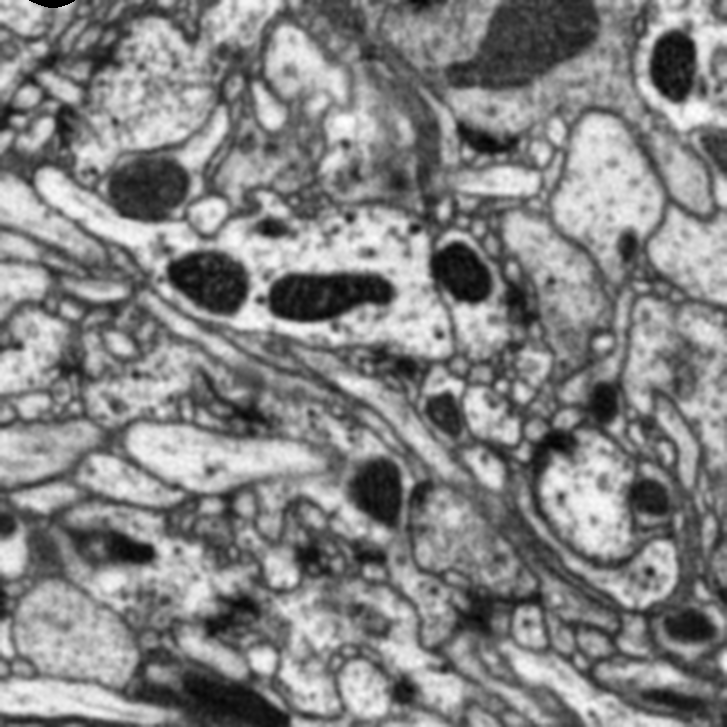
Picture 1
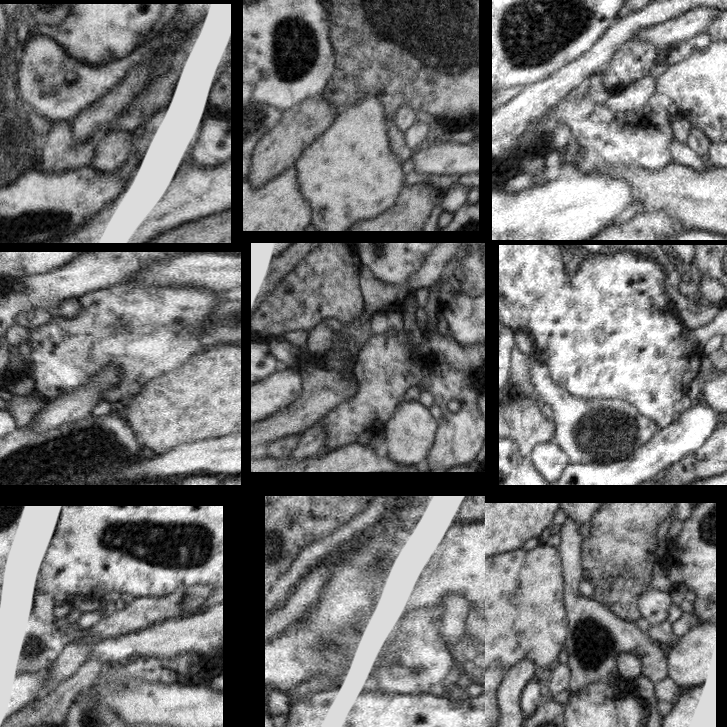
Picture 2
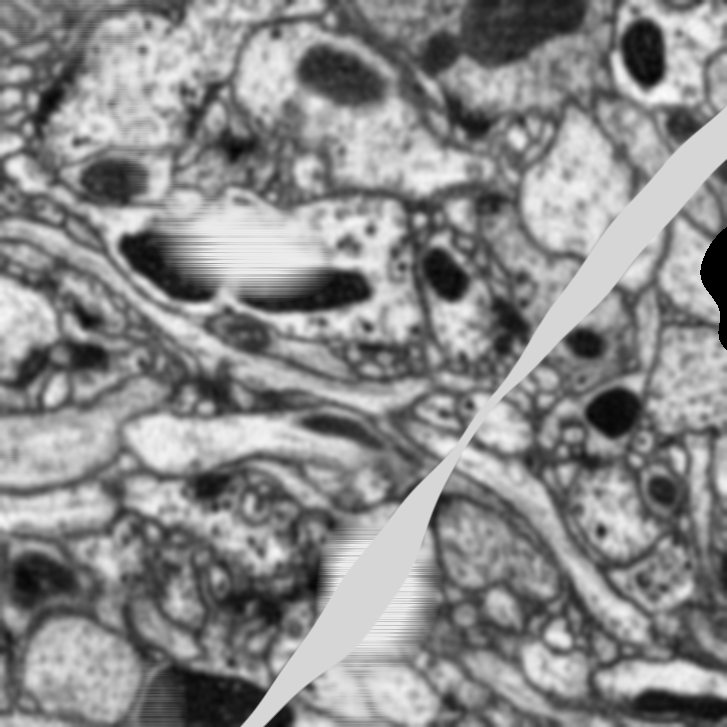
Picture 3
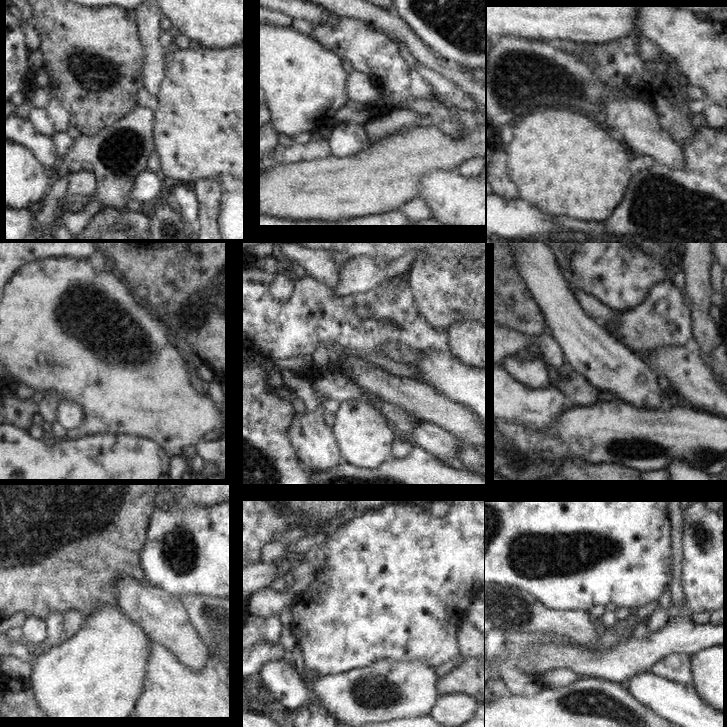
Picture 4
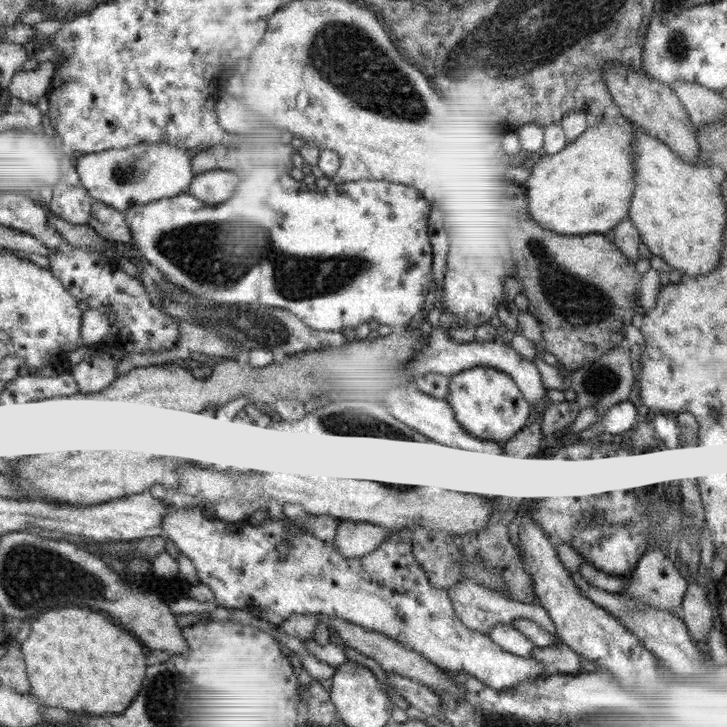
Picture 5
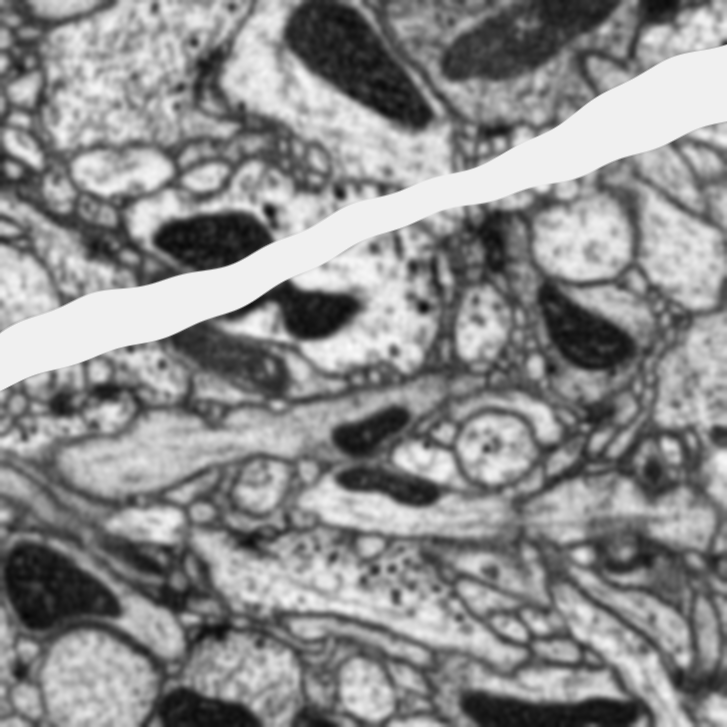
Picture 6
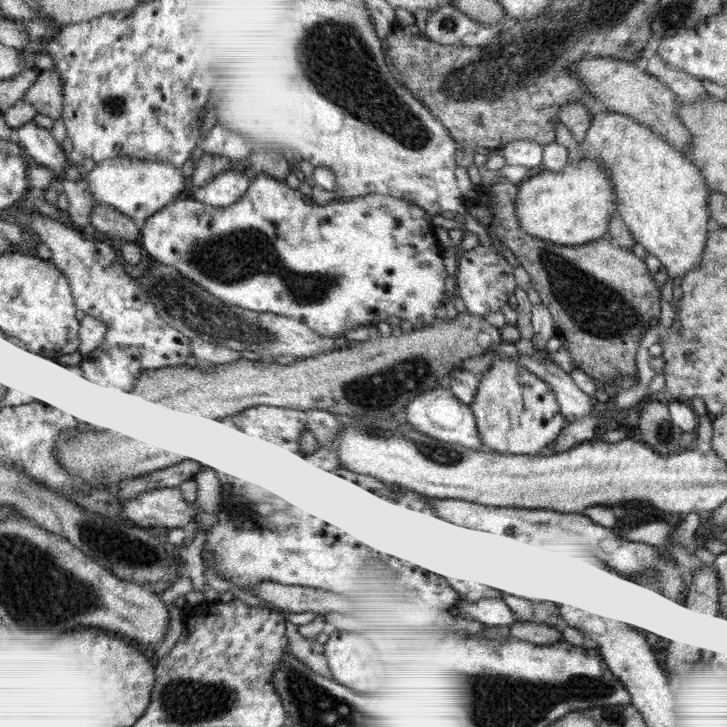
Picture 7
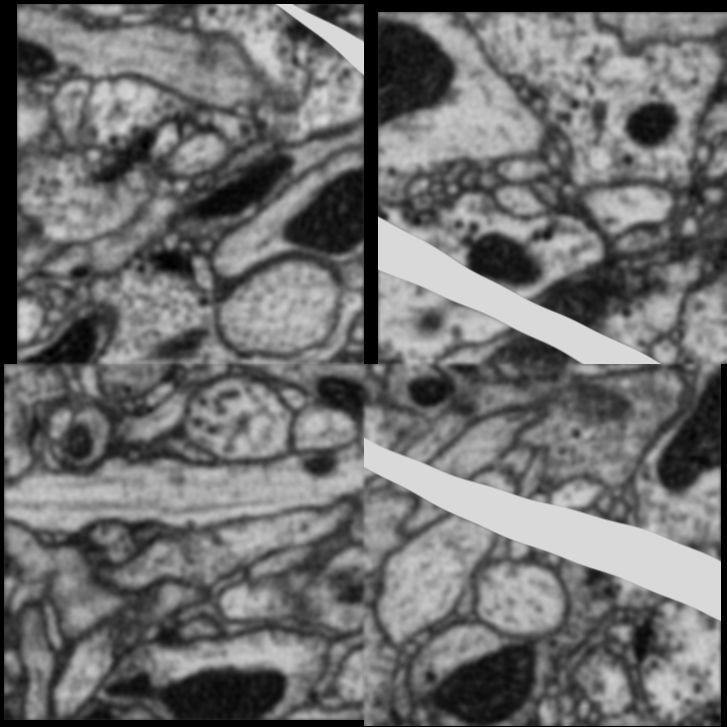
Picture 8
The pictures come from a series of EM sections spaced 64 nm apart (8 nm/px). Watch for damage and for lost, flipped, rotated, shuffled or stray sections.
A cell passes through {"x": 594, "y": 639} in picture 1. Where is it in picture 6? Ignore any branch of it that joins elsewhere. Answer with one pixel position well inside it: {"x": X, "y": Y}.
{"x": 559, "y": 651}

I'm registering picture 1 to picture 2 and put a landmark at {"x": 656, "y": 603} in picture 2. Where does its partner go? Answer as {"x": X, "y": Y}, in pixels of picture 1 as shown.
{"x": 533, "y": 361}

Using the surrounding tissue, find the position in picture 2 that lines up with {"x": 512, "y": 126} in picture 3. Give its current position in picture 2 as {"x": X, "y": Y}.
{"x": 425, "y": 127}

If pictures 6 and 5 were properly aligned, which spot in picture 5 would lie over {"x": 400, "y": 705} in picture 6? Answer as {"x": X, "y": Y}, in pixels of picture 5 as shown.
{"x": 394, "y": 714}

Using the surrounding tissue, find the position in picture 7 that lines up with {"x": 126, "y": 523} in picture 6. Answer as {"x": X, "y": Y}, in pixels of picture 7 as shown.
{"x": 114, "y": 512}

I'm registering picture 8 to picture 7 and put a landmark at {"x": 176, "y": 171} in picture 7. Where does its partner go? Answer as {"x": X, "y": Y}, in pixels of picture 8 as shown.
{"x": 576, "y": 189}

